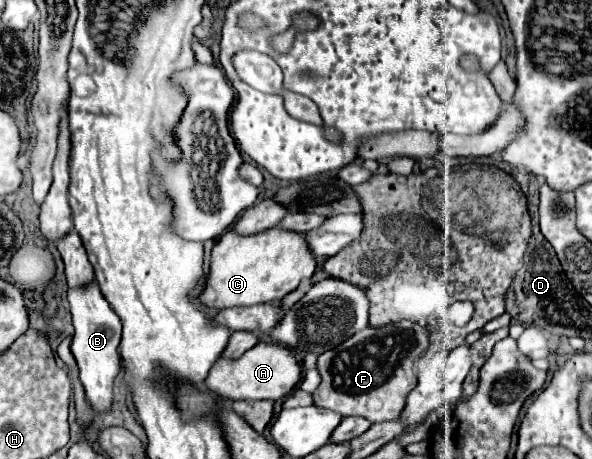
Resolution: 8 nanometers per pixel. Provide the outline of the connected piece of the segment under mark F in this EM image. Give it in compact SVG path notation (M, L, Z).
M400 320L378 328L366 326L364 330L358 330L340 346L318 358L322 384L314 392L314 404L344 416L364 416L374 424L400 416L406 406L406 396L418 384L414 364L426 354L428 346L428 328L412 320Z

